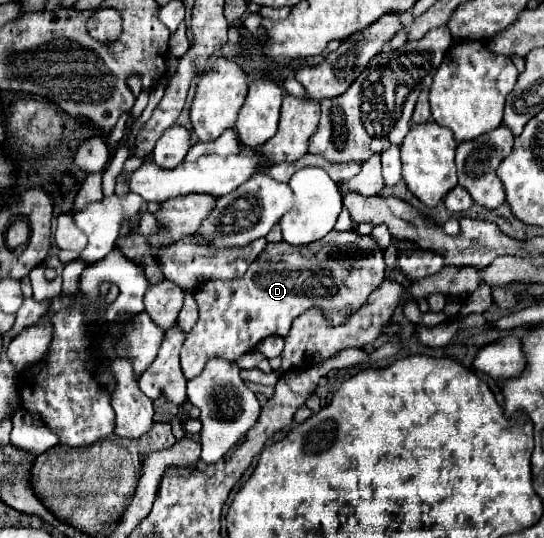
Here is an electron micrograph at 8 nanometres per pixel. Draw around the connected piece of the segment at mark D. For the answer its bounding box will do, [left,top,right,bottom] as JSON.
[181,230,385,380]

